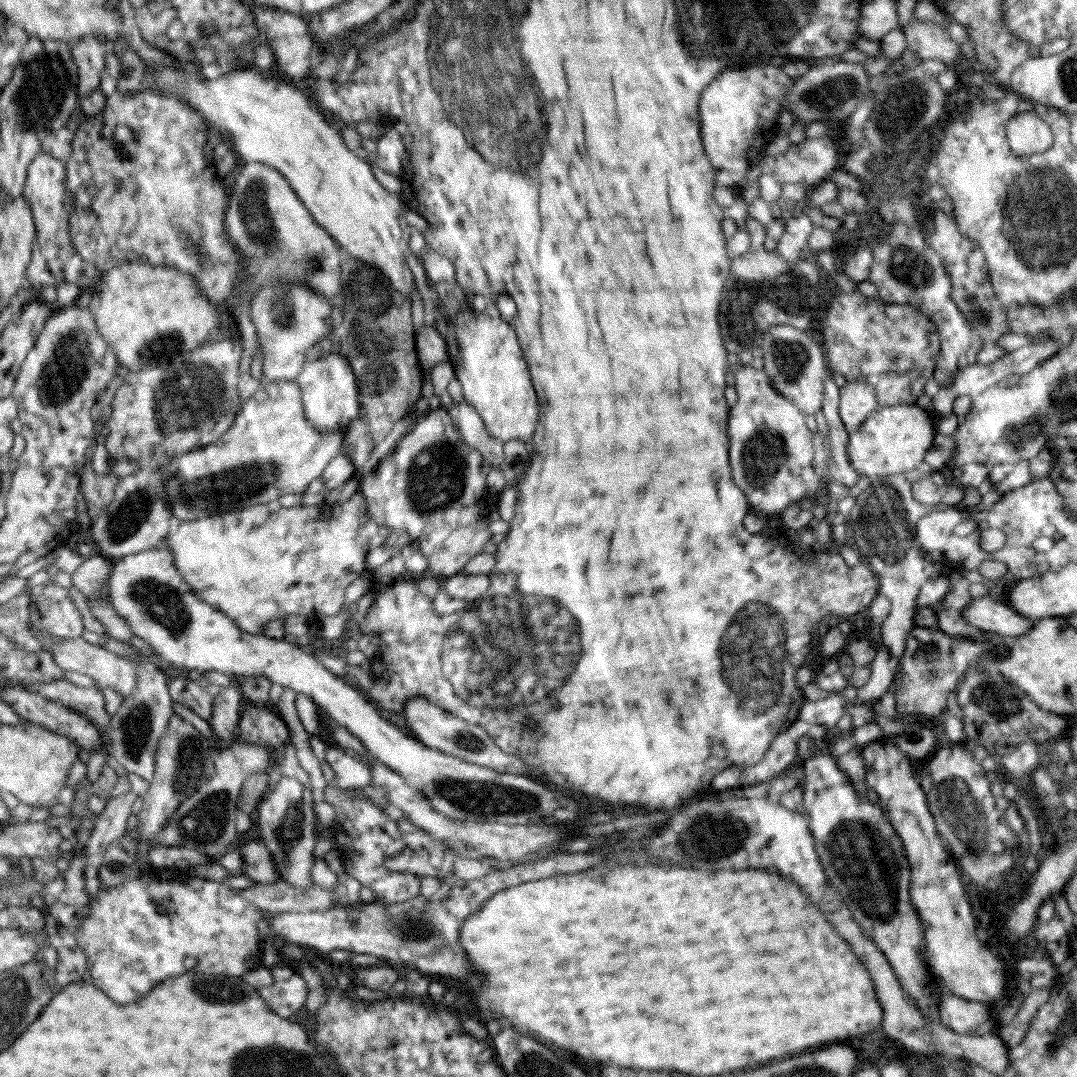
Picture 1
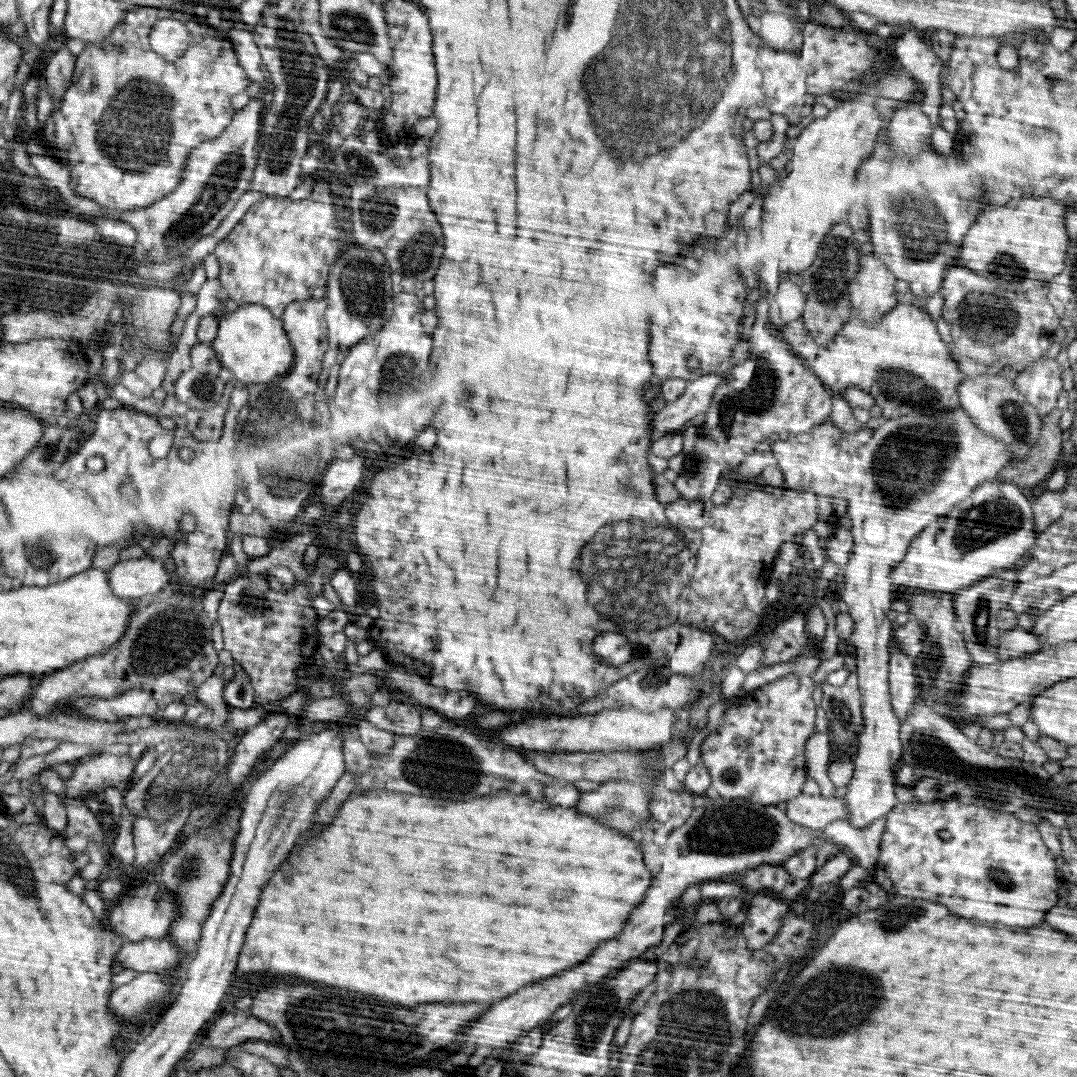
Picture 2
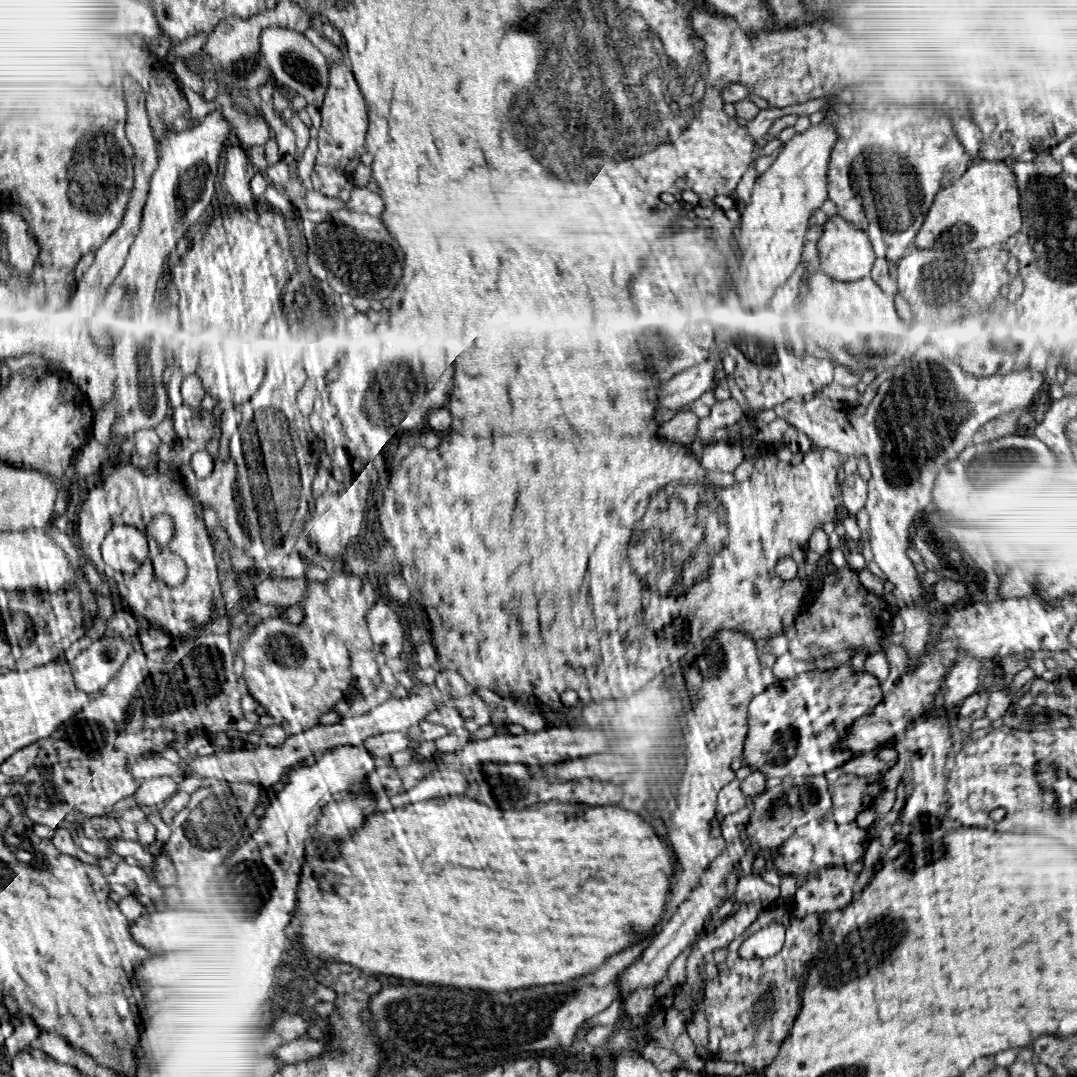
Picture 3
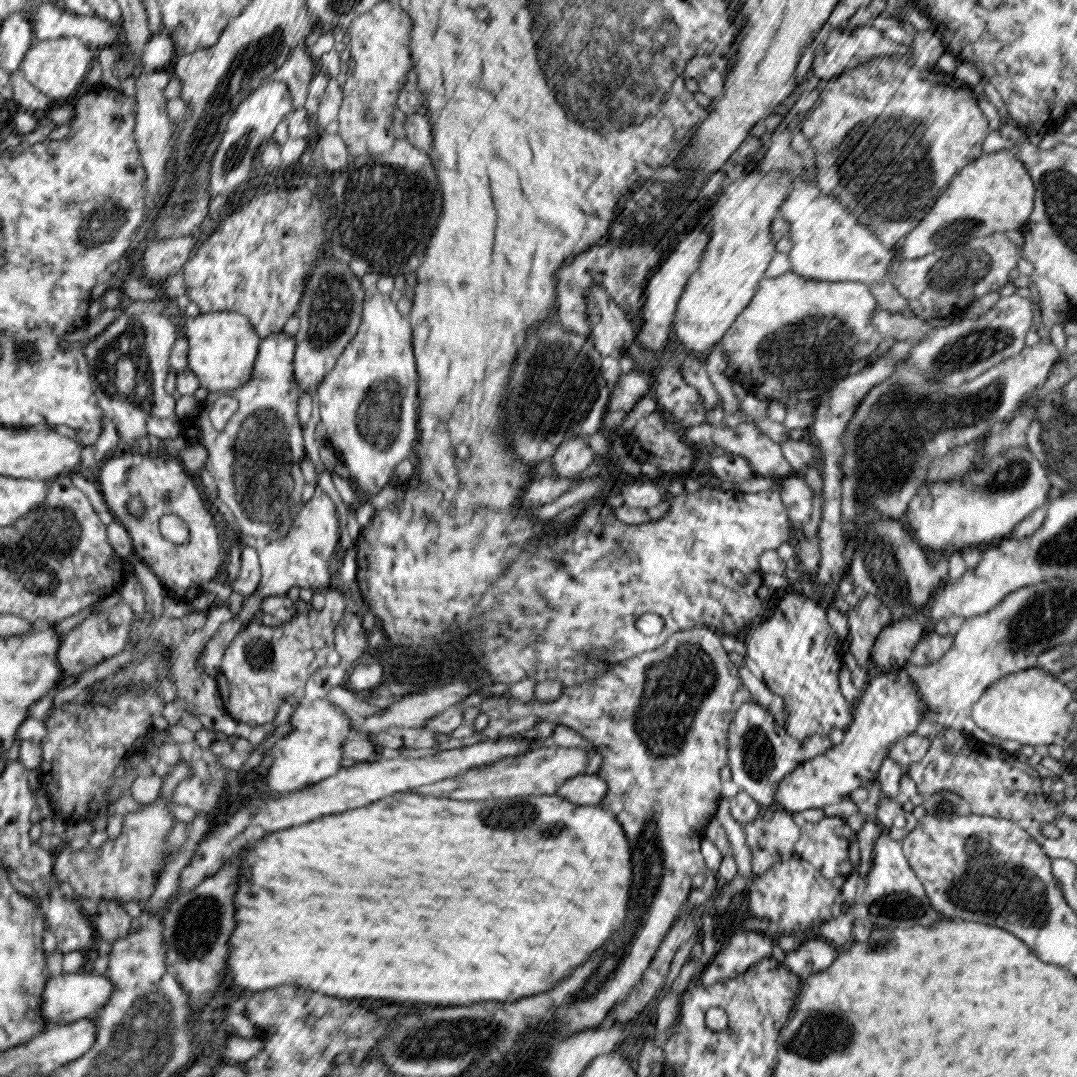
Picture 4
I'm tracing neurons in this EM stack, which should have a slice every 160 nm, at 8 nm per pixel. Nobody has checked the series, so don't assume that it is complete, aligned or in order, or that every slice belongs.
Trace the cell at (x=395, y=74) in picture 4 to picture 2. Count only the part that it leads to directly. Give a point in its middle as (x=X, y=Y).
(x=413, y=82)

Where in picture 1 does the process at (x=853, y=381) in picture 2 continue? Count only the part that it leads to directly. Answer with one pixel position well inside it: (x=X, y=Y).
(x=262, y=458)

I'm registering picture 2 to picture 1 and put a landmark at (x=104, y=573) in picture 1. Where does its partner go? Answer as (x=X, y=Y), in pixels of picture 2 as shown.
(x=1032, y=503)

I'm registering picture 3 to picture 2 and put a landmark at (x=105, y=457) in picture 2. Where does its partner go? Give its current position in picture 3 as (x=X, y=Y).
(x=99, y=516)

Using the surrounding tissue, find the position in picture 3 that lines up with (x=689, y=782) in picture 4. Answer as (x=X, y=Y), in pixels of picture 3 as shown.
(x=700, y=784)

